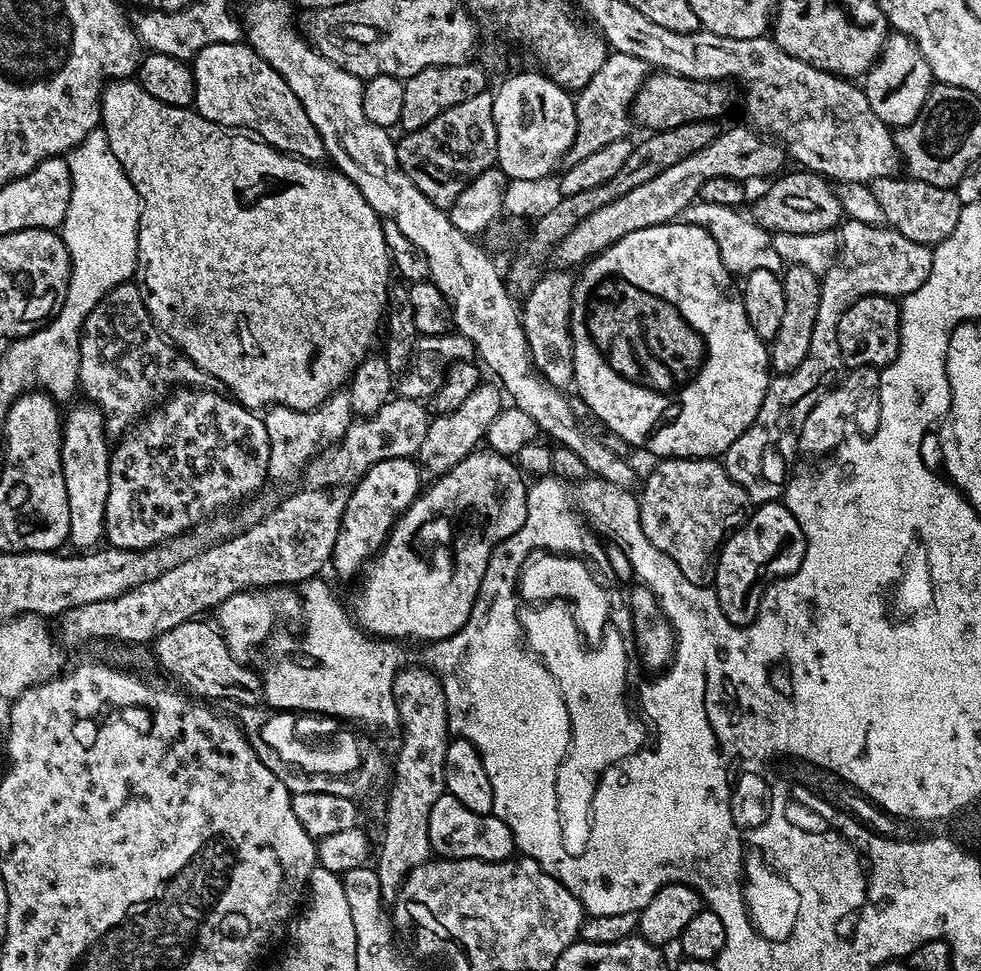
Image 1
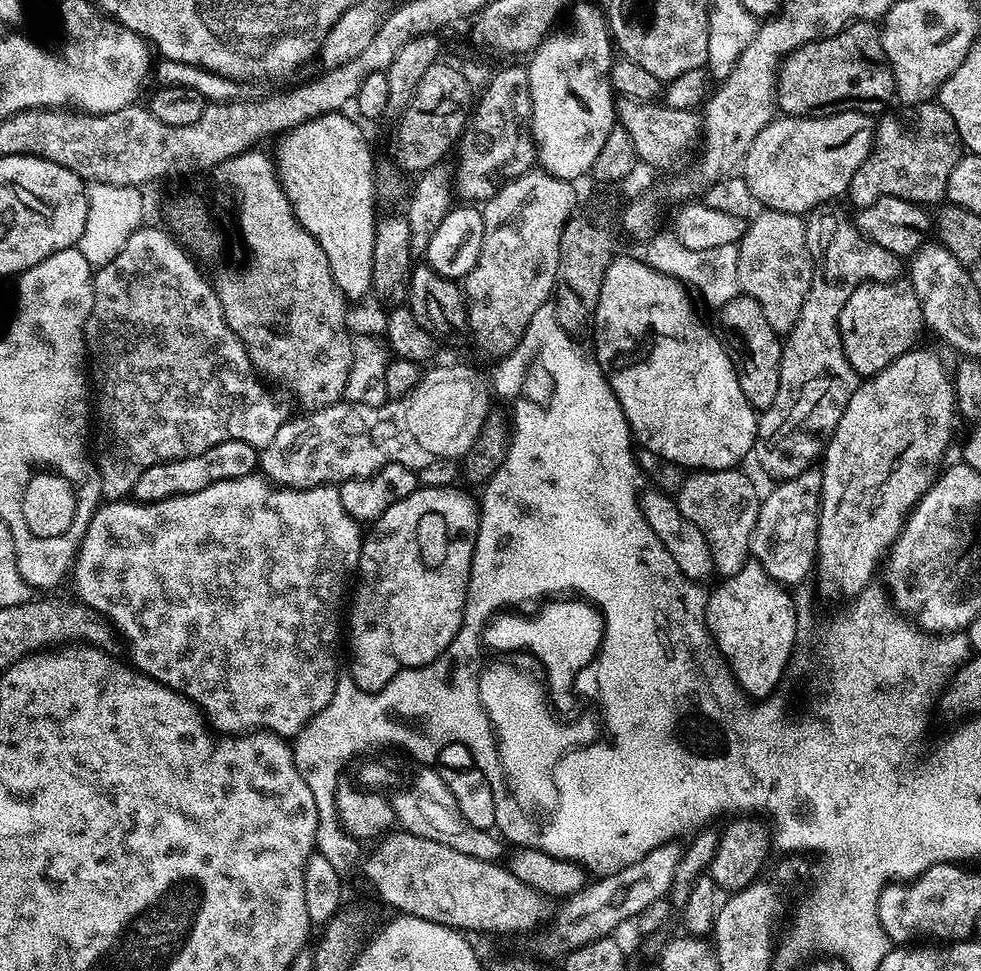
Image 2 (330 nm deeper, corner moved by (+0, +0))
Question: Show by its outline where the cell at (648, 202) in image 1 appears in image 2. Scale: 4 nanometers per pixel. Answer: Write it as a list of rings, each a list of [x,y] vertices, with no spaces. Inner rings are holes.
[[[837,112],[835,116],[819,118],[784,114],[773,118],[760,131],[758,138],[754,138],[750,150],[744,156],[744,181],[750,186],[757,205],[773,212],[807,214],[819,204],[835,201],[840,198],[836,196],[843,197],[847,193],[854,174],[872,152],[877,125],[877,121],[866,112]]]

